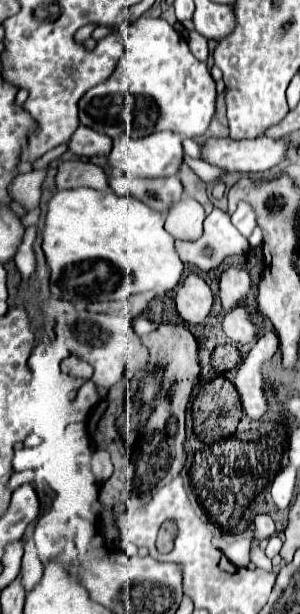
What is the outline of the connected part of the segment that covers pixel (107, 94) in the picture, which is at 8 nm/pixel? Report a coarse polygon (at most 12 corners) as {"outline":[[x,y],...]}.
{"outline":[[165,18],[119,26],[125,52],[79,100],[107,136],[203,136],[217,90]]}

